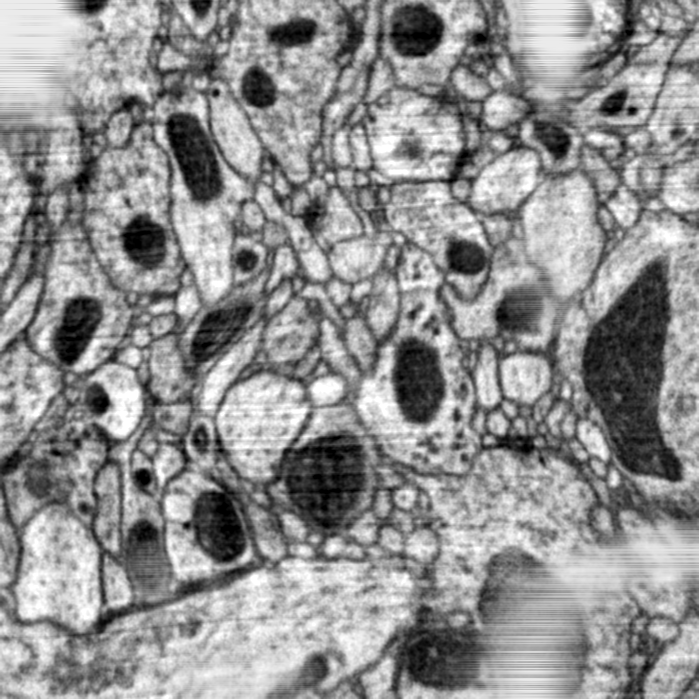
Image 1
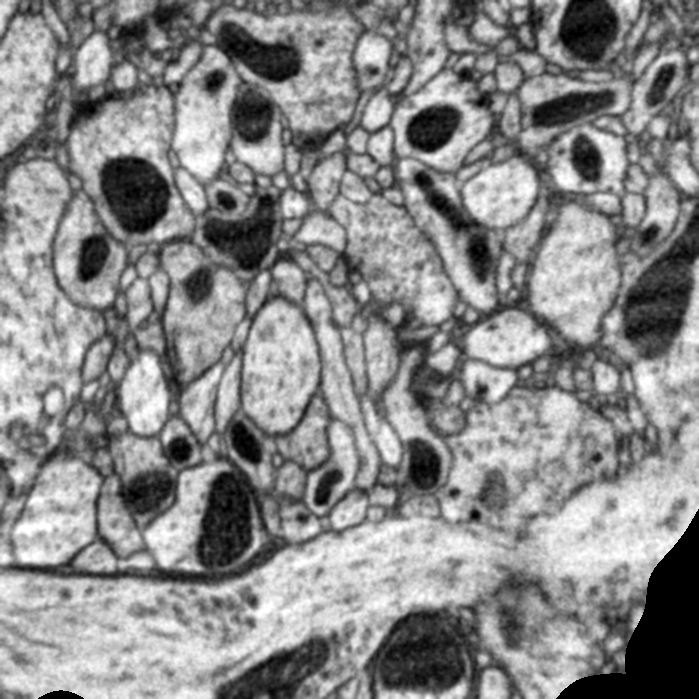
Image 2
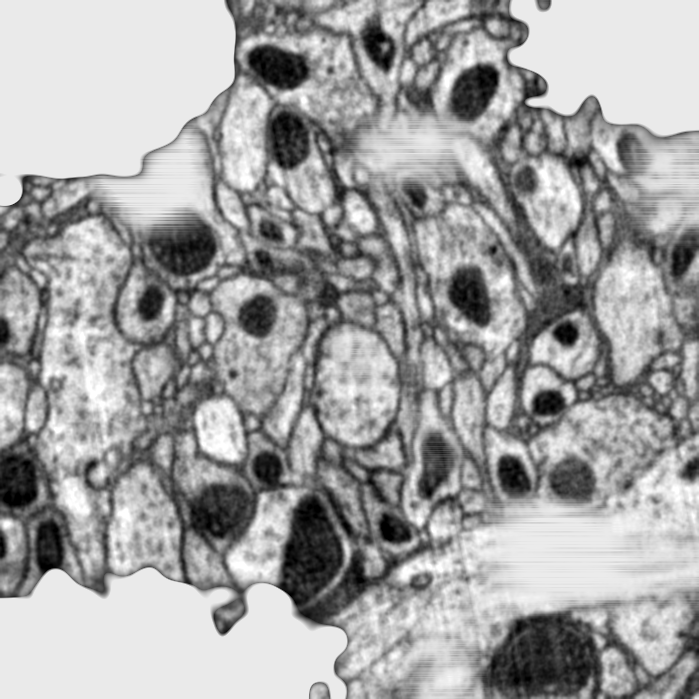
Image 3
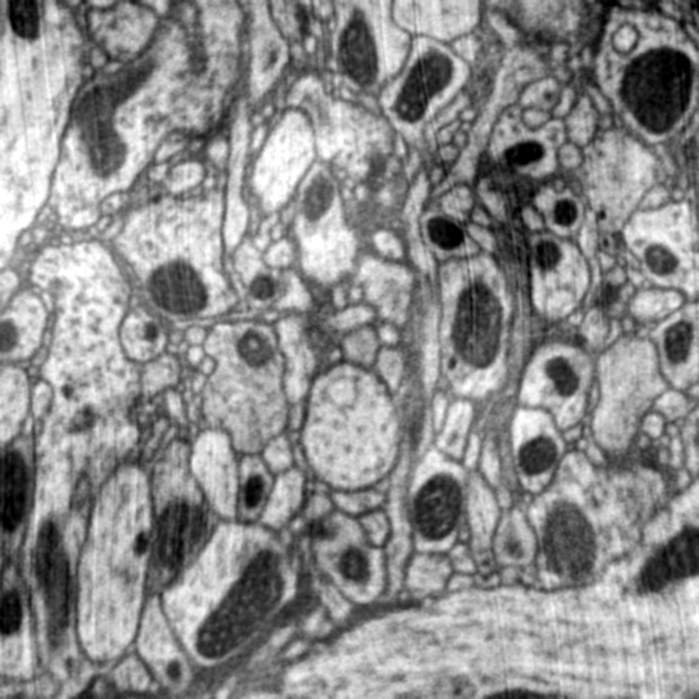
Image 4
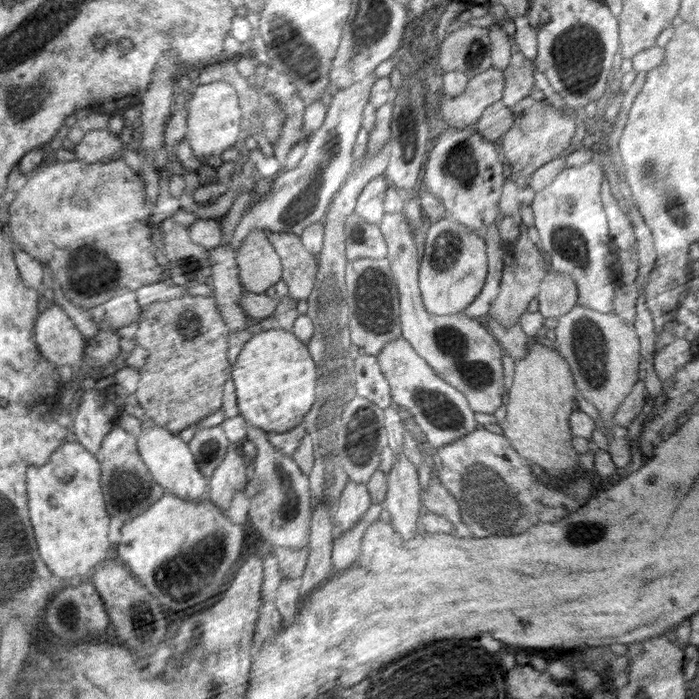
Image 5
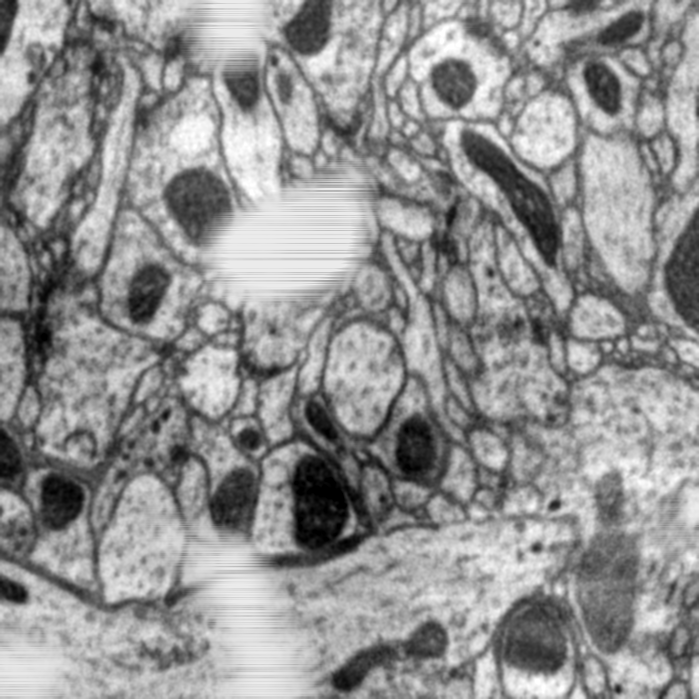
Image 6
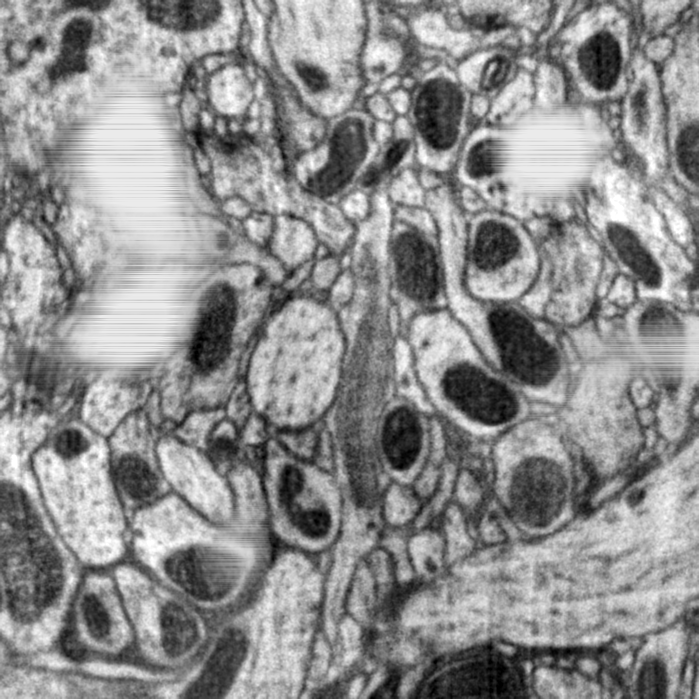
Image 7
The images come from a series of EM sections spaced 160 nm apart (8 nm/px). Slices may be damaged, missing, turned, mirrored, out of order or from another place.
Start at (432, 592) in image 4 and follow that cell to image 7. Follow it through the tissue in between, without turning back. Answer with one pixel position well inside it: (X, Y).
(401, 507)

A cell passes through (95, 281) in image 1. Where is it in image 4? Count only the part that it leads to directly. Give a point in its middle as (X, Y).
(143, 336)

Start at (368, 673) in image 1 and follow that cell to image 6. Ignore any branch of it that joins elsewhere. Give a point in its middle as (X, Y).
(487, 675)

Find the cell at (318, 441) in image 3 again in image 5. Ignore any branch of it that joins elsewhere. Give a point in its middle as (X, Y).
(230, 476)

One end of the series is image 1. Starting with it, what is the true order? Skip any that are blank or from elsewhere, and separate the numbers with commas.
1, 6, 2, 3, 4, 5, 7

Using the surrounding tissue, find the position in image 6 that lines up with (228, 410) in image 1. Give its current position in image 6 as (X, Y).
(334, 367)

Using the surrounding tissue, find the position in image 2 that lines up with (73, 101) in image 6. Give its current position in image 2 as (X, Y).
(16, 76)

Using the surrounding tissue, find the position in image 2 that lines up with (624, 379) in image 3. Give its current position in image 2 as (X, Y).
(565, 374)

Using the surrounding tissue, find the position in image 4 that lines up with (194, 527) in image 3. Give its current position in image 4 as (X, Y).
(156, 563)

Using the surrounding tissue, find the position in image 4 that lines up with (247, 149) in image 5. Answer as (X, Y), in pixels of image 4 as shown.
(321, 168)

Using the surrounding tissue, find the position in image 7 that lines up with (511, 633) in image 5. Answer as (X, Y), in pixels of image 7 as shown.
(534, 637)

